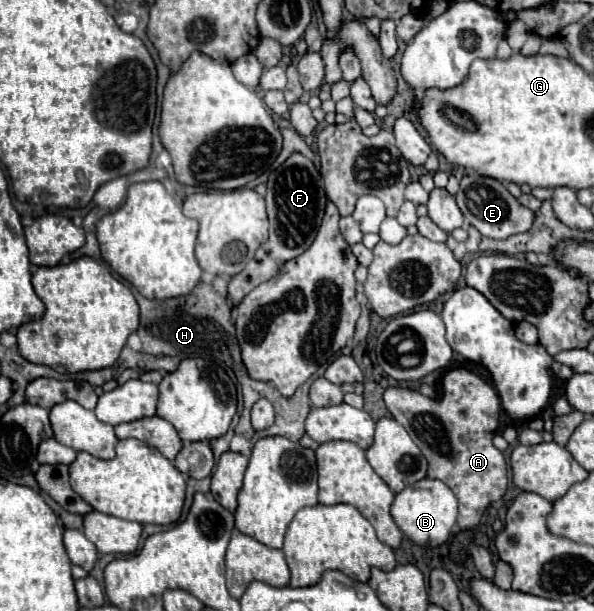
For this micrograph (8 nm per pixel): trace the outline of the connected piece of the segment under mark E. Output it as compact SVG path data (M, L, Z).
M476 173L464 175L464 179L460 181L460 189L456 193L456 203L458 203L460 211L464 213L466 223L474 225L482 235L492 237L492 239L506 239L510 235L524 233L534 223L534 213L530 209L522 207L518 203L518 199L508 193L504 183L490 179L490 177L476 175Z

